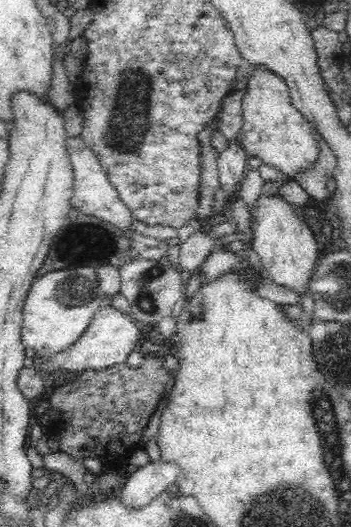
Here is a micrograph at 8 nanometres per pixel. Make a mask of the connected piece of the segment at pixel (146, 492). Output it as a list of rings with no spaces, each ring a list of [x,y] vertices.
[[[163,458],[139,467],[121,485],[121,499],[128,510],[141,510],[149,506],[157,496],[161,496],[169,486],[175,484],[179,476],[179,465],[165,462]]]

